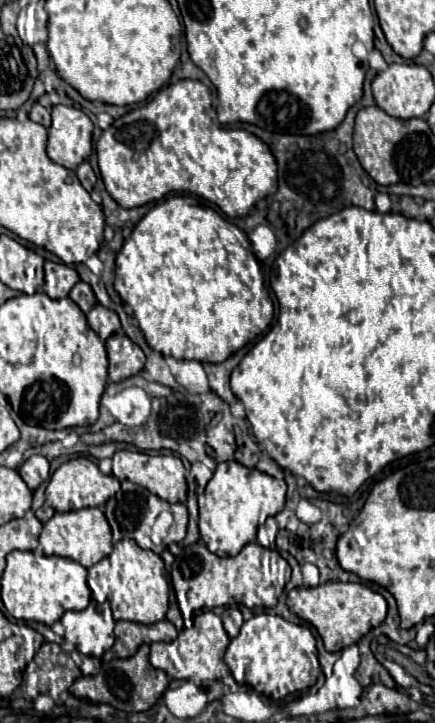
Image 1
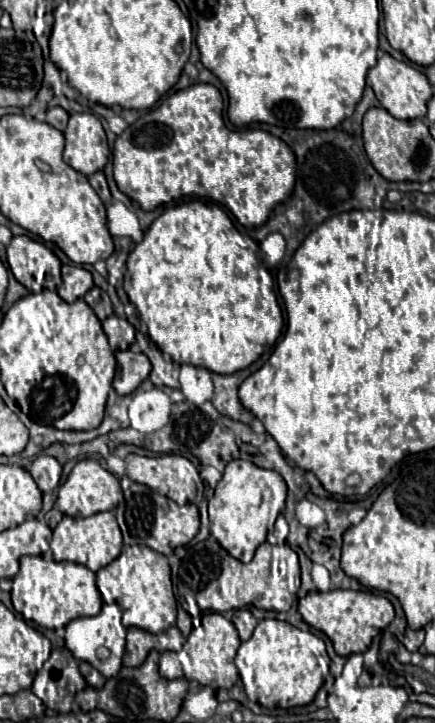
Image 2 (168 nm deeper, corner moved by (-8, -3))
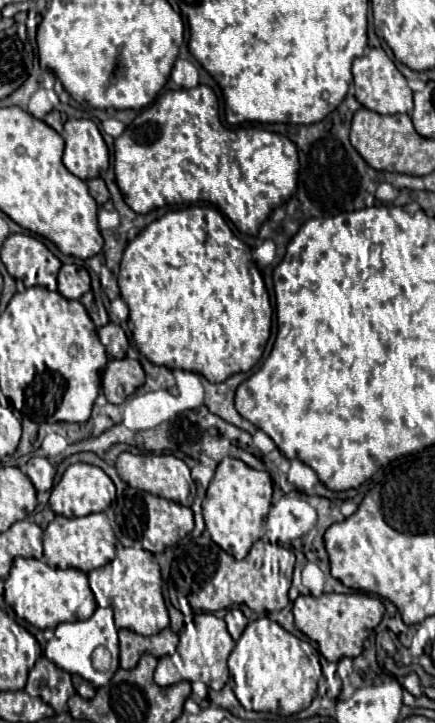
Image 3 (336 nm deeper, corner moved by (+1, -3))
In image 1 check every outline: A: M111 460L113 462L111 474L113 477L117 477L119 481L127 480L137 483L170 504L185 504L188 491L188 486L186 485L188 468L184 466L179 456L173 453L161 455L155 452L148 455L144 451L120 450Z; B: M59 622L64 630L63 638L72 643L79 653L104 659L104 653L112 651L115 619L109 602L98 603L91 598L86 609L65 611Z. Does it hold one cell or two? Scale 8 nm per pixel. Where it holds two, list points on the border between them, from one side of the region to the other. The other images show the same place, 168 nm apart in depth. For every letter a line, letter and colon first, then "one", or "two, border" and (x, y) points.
A: one
B: one

